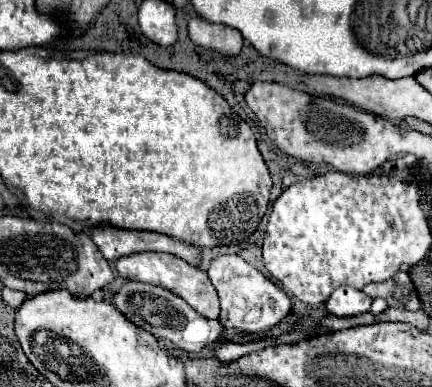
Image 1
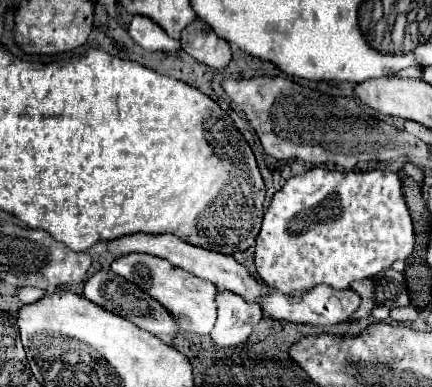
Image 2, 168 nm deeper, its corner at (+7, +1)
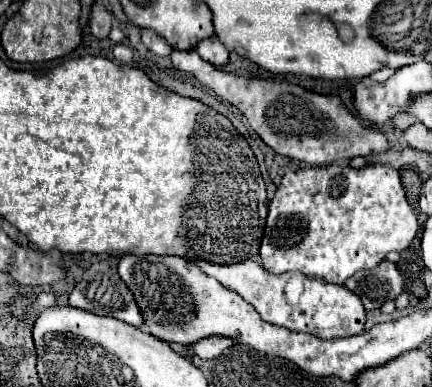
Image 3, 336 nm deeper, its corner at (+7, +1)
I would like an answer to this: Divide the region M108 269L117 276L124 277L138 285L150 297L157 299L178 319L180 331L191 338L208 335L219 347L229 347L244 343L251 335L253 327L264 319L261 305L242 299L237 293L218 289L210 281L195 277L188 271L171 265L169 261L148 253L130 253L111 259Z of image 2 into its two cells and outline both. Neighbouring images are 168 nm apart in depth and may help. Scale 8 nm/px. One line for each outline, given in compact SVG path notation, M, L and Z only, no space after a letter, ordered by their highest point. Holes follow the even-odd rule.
M130 253L111 259L108 269L117 276L124 277L138 285L150 297L157 299L171 314L178 319L180 331L191 338L208 335L213 329L217 317L216 291L218 287L210 281L195 277L188 271L171 265L169 261L148 253Z
M224 289L216 291L216 308L216 322L208 339L219 347L244 343L253 327L264 319L261 305Z

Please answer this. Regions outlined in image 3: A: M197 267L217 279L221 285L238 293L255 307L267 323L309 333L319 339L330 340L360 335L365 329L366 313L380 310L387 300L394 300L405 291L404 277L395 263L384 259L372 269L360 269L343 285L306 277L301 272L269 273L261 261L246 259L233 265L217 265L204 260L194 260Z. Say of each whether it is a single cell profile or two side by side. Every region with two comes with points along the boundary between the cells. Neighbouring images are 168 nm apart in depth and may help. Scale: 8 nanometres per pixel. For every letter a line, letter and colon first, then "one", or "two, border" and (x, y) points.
A: two, border (345, 284), (360, 299), (366, 312)

